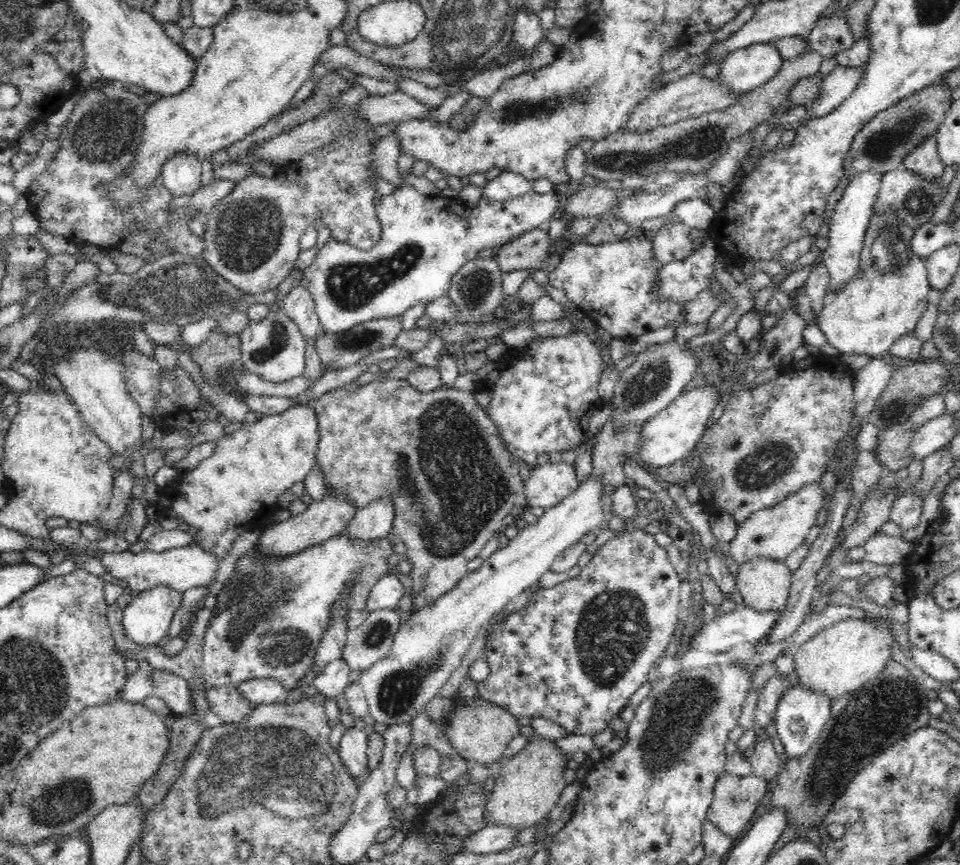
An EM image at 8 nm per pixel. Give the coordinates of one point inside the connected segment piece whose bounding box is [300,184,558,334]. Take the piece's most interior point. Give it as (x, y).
(425, 241)

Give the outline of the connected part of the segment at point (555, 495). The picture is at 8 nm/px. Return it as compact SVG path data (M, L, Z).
M560 462L558 464L546 463L531 471L530 478L525 482L525 496L528 508L541 507L542 509L552 508L562 503L579 487L576 477L576 466Z

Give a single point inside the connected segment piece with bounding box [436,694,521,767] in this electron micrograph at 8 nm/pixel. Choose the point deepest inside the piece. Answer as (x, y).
(480, 731)

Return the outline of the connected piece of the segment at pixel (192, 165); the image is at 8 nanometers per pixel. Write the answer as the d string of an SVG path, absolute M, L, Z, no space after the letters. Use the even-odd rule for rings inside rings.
M184 152L170 156L161 168L163 185L174 197L192 196L200 186L201 160Z

